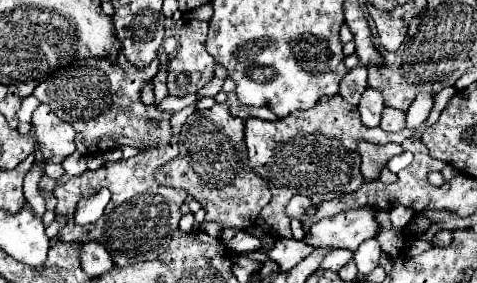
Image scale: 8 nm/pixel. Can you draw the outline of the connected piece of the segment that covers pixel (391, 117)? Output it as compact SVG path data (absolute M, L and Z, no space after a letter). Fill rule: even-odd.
M386 107L384 113L382 113L380 127L384 131L402 131L404 129L404 121L406 121L406 113L400 113L398 109Z

